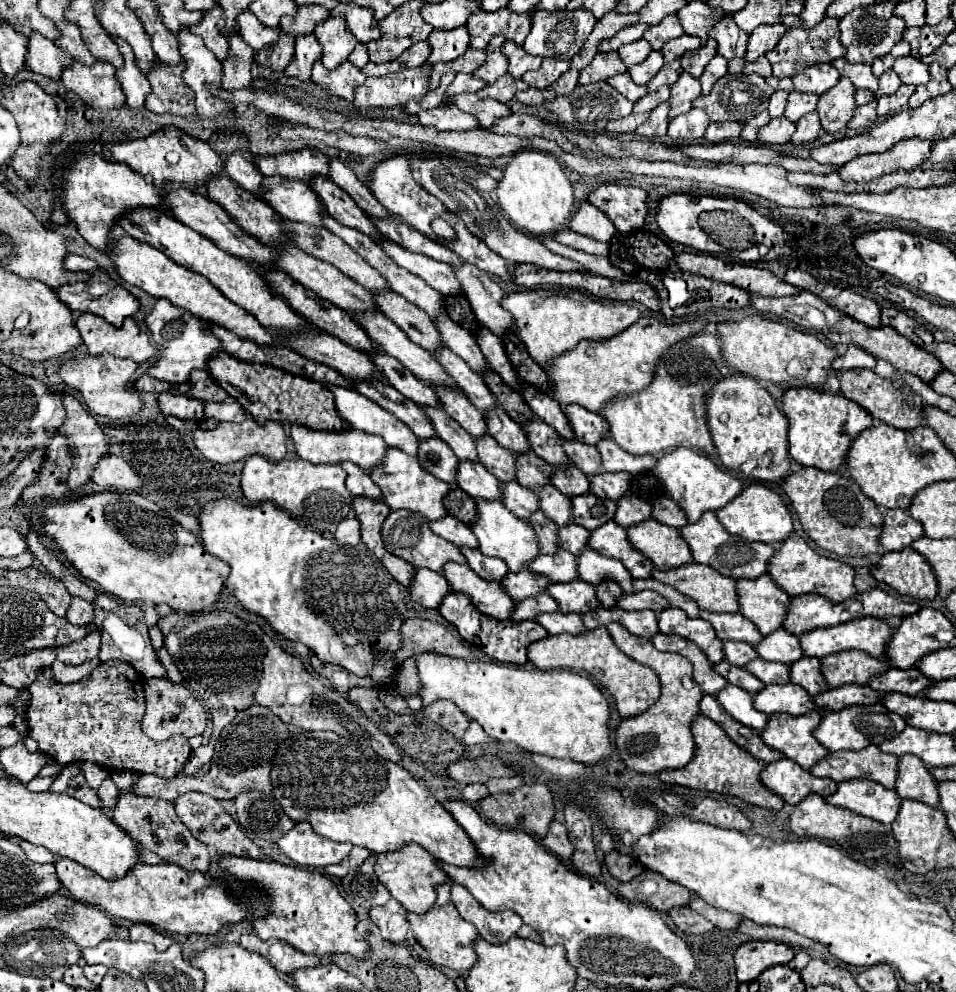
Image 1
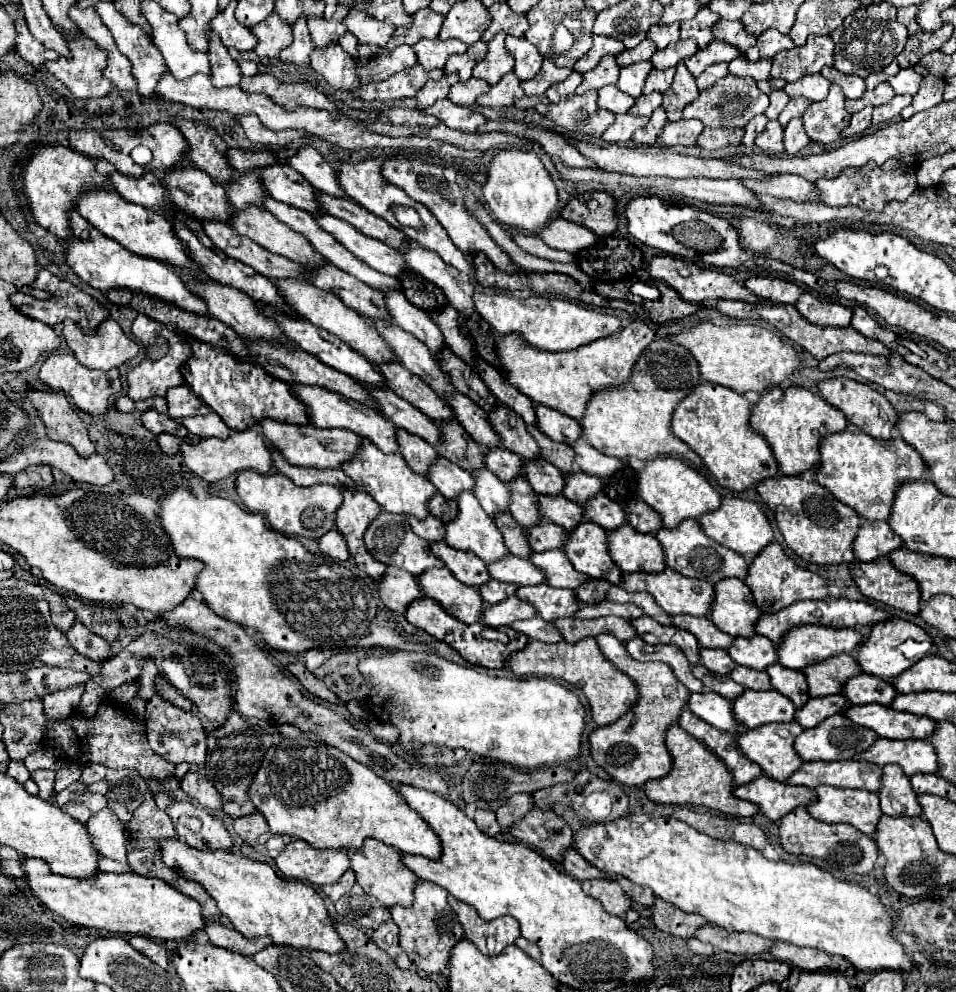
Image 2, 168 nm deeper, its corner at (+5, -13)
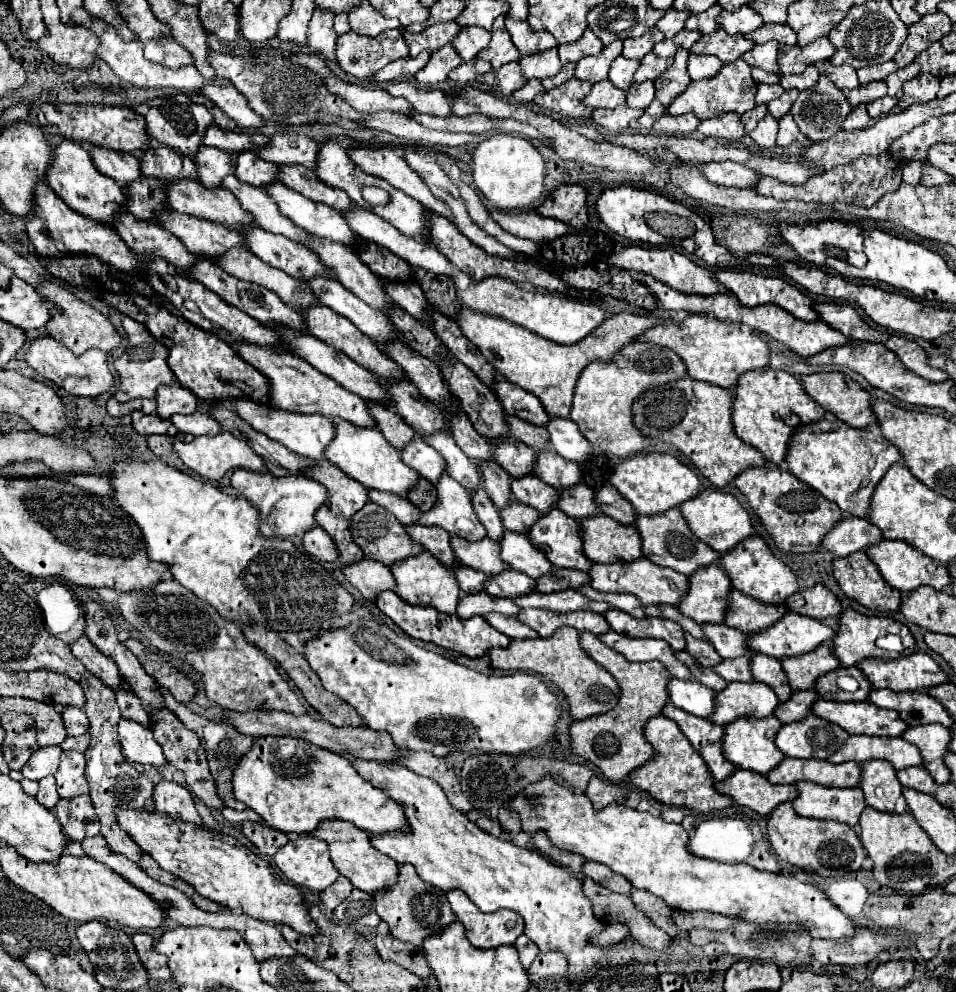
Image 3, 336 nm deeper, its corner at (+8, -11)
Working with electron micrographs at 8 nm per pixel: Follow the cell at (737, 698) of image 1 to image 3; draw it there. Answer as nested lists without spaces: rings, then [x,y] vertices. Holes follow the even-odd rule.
[[[670,678],[668,682],[670,702],[682,710],[688,710],[694,716],[708,718],[714,712],[714,692],[702,686],[696,680],[678,680]]]

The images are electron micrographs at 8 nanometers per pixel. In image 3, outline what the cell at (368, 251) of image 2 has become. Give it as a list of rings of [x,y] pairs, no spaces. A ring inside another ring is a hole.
[[[272,182],[262,188],[264,192],[268,192],[268,196],[272,196],[278,210],[302,230],[320,238],[330,238],[344,246],[354,244],[356,232],[348,228],[346,220],[340,216],[338,210],[320,202],[312,202],[296,190],[284,186],[282,182]]]

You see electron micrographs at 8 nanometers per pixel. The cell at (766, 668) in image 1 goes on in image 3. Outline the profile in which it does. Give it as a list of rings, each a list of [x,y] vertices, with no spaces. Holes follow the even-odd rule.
[[[738,656],[738,658],[722,660],[720,664],[716,664],[716,666],[714,666],[714,672],[718,672],[722,678],[726,678],[726,682],[732,682],[732,680],[752,682],[750,660],[748,660],[746,656]]]

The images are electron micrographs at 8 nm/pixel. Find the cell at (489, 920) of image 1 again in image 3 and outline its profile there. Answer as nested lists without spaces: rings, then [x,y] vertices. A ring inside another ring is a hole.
[[[452,890],[446,894],[456,918],[464,924],[466,928],[466,936],[468,940],[476,946],[476,948],[498,948],[504,944],[514,944],[516,938],[524,932],[524,920],[520,918],[520,914],[512,912],[512,910],[496,910],[496,912],[480,912],[480,908],[474,906],[474,902],[462,892],[462,890]]]

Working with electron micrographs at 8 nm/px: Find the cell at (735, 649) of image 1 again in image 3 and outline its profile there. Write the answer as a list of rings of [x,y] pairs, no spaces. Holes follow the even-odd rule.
[[[684,634],[684,638],[686,638],[686,652],[692,658],[696,658],[702,666],[712,668],[722,660],[708,640],[698,640],[698,638],[692,638],[690,634]]]

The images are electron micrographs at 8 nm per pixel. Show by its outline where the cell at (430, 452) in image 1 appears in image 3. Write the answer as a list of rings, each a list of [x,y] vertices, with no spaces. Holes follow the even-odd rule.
[[[368,402],[368,412],[374,418],[376,428],[396,450],[402,450],[414,438],[414,430],[392,408],[378,402]]]

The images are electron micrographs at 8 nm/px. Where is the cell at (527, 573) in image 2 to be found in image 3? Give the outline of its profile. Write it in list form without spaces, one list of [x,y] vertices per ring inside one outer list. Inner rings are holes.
[[[450,536],[450,542],[452,542],[452,550],[454,550],[456,558],[464,566],[480,570],[484,574],[498,574],[508,568],[506,562],[500,562],[498,544],[492,542],[492,538],[488,538],[488,536],[484,536],[482,540],[476,540],[476,542],[468,542],[460,536]]]

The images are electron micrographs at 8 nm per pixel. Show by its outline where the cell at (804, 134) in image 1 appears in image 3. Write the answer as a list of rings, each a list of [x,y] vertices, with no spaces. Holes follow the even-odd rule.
[[[786,114],[784,118],[778,120],[778,146],[788,146],[792,144],[794,140],[798,140],[800,136],[800,130],[792,118],[792,114]]]

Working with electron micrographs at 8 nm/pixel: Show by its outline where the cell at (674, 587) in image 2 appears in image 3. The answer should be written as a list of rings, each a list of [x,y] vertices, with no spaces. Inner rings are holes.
[[[638,558],[634,562],[614,562],[614,564],[592,564],[592,570],[588,570],[590,586],[600,592],[626,592],[634,594],[642,606],[646,604],[672,604],[676,606],[680,598],[684,598],[684,592],[688,590],[688,578],[684,574],[678,574],[672,568],[662,568],[652,564],[648,558]]]

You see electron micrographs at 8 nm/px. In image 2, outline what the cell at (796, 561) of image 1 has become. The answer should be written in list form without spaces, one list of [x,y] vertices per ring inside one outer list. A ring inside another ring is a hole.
[[[777,542],[769,544],[751,562],[745,584],[751,588],[751,592],[755,596],[755,604],[763,612],[779,612],[779,610],[791,606],[793,602],[799,602],[799,600],[827,600],[829,598],[827,582],[819,574],[813,574],[813,572],[801,568],[795,560],[791,560],[783,552],[783,548]]]

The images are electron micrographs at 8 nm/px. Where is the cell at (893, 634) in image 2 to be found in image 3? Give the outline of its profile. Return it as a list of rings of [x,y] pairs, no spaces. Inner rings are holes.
[[[842,610],[840,612],[838,630],[832,638],[832,644],[834,644],[832,652],[842,662],[842,666],[856,666],[864,658],[884,658],[884,660],[888,660],[888,658],[900,658],[904,654],[908,656],[908,654],[914,652],[914,638],[912,638],[910,630],[904,624],[900,624],[892,618],[884,618],[884,616],[864,616],[864,614],[858,614],[854,610]],[[886,634],[896,634],[896,636],[902,638],[902,644],[904,644],[902,654],[890,654],[890,652],[886,652],[886,650],[882,650],[874,644],[878,636],[886,636]]]

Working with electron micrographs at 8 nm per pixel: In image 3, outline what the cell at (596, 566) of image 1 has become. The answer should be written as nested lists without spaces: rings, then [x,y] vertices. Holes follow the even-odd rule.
[[[506,530],[498,544],[500,558],[508,562],[508,566],[512,566],[514,570],[528,574],[534,580],[540,578],[542,574],[552,572],[552,564],[548,562],[548,558],[544,558],[540,550],[536,550],[536,546],[532,546],[528,536]]]

